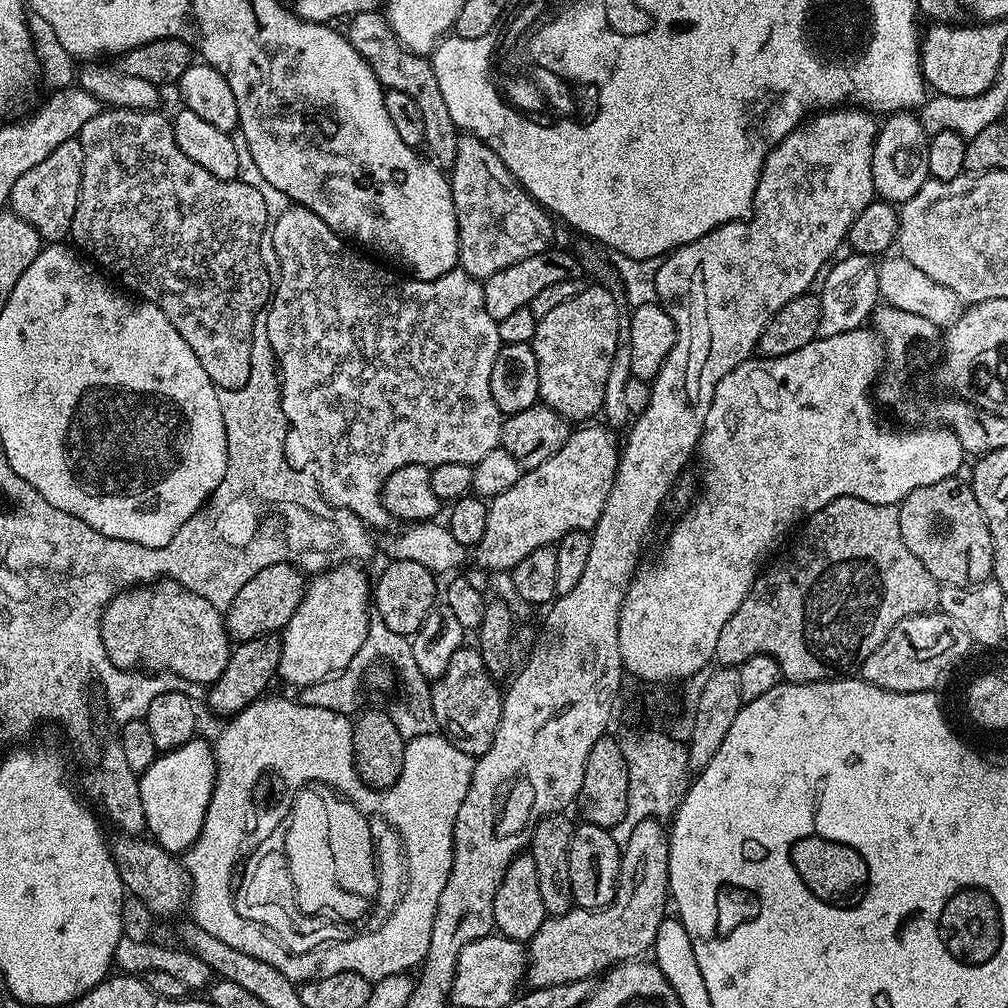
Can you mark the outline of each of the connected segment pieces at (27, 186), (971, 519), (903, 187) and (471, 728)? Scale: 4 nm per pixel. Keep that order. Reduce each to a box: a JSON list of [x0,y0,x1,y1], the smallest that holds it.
[[8,139,84,242],[900,478,992,586],[872,111,930,206],[431,646,502,758]]

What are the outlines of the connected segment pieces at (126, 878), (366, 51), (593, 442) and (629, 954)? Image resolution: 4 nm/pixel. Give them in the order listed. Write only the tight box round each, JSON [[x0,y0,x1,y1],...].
[[110,834,190,918],[346,11,461,170],[474,422,621,573],[526,818,670,988]]

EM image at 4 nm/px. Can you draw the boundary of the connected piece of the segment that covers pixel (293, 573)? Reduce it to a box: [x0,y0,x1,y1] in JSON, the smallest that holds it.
[223,564,306,642]

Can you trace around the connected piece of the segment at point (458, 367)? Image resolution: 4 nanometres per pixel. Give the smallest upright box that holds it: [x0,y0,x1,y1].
[266,204,502,529]

